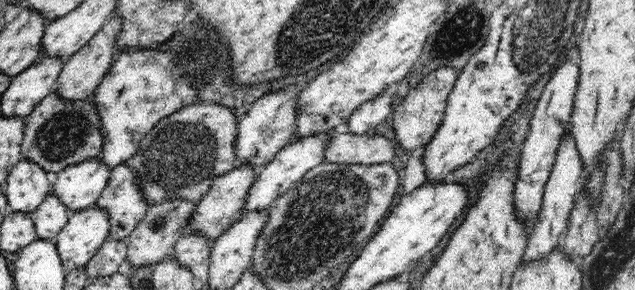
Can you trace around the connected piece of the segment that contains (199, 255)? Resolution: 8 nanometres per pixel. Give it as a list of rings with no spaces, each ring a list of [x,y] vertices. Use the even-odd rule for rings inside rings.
[[[202,232],[182,236],[175,244],[174,256],[182,265],[191,268],[211,258],[213,242]]]

